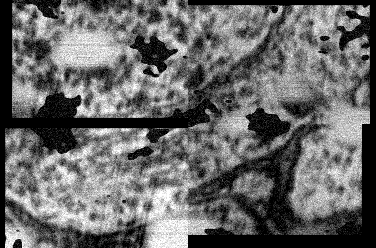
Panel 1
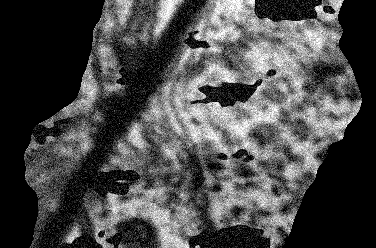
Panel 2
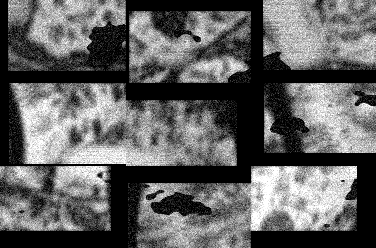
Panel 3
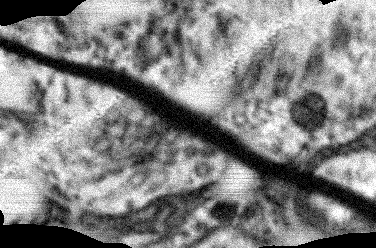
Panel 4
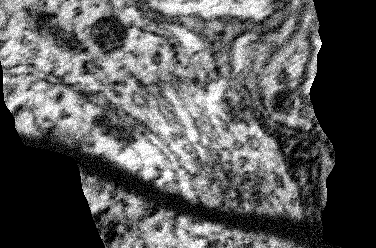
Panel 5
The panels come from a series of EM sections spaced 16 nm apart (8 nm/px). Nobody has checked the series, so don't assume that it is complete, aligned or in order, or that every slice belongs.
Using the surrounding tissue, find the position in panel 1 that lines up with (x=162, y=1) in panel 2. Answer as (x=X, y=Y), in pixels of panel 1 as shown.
(x=94, y=234)

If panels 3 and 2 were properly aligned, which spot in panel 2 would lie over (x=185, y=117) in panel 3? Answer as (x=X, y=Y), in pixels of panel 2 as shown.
(x=332, y=40)

